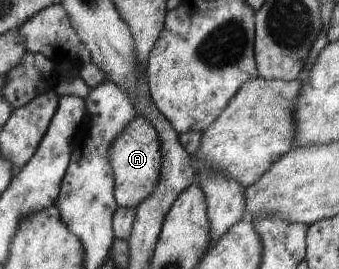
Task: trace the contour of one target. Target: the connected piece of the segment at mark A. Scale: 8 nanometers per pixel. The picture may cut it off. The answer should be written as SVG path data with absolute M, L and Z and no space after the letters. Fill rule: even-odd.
M136 115L112 143L109 160L114 174L116 203L123 208L137 208L155 192L159 184L163 149L158 131L148 118Z

